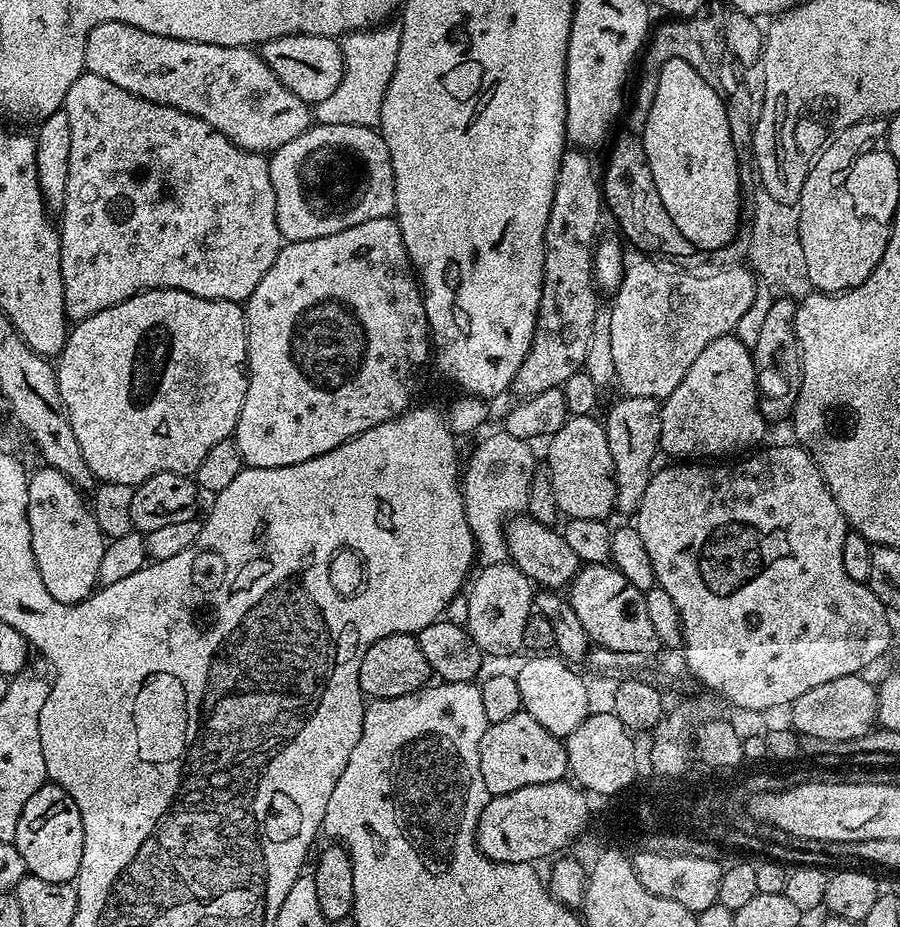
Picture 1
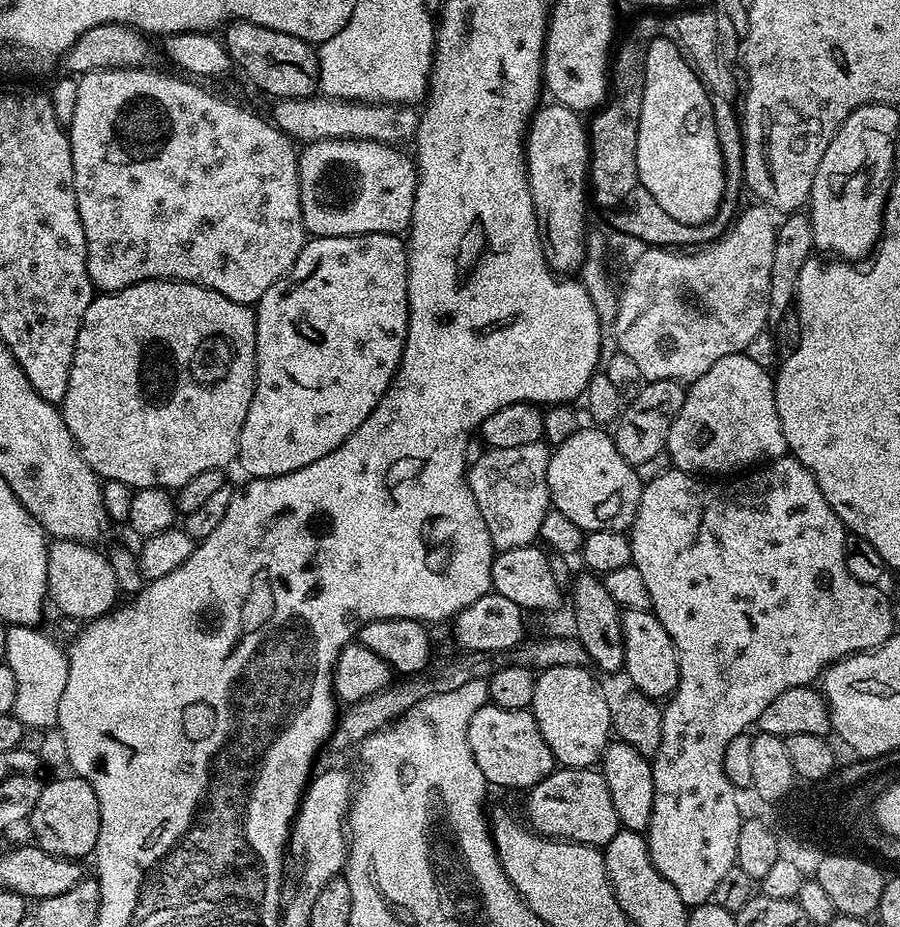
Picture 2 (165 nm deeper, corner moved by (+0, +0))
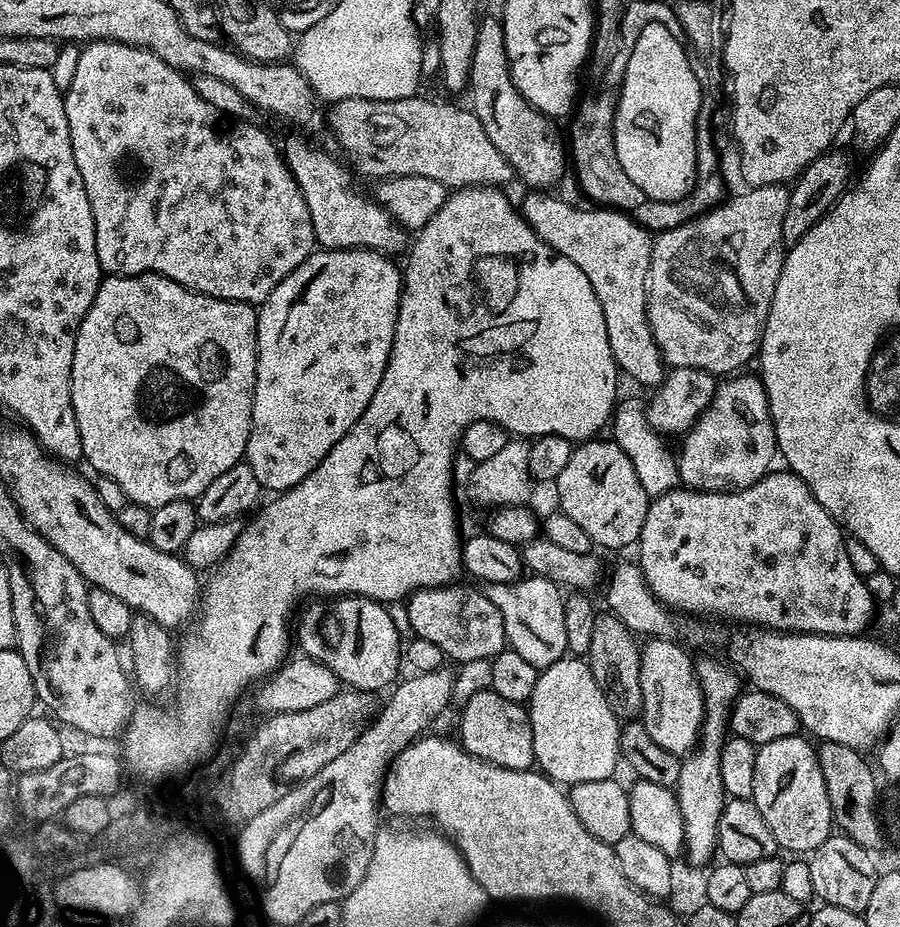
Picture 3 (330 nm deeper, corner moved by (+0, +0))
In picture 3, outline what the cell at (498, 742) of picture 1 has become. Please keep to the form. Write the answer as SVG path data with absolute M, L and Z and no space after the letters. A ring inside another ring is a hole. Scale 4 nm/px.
M491 688L482 690L474 694L470 699L463 701L460 712L460 736L459 743L464 745L468 752L478 758L482 758L491 764L497 764L510 770L529 770L536 764L536 755L534 754L534 734L530 726L530 718L525 705L518 702L510 702L502 694L492 691Z

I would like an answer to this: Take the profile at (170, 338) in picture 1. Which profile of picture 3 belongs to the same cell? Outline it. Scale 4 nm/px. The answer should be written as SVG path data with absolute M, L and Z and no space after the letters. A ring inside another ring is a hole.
M143 272L137 276L105 275L94 294L94 302L80 323L74 342L72 363L72 405L78 422L78 434L84 451L83 459L93 468L93 473L114 478L128 495L129 501L146 509L166 506L175 500L195 501L230 466L241 463L248 451L252 429L252 399L256 385L256 314L257 309L237 300L219 300L201 292L190 290L158 272Z

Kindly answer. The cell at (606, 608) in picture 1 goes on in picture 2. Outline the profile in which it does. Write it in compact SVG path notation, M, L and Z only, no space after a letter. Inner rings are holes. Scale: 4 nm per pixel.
M627 610L620 617L620 629L624 635L624 667L632 679L631 687L657 702L671 697L680 681L678 658L670 634L651 610Z

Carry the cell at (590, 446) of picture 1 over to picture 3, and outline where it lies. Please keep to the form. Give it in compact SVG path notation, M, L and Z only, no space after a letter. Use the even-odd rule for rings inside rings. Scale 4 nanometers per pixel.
M593 438L573 447L570 463L558 474L554 482L556 496L560 499L559 511L570 514L586 534L590 534L593 545L604 548L624 548L627 544L635 545L642 534L642 526L646 522L650 497L642 490L638 477L634 472L634 465L630 458L612 438Z

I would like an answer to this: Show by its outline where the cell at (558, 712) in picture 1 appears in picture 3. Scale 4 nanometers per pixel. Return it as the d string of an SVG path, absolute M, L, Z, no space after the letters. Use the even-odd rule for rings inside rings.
M563 658L543 669L526 707L534 734L536 764L544 775L561 786L610 780L617 775L616 763L622 760L622 724L583 659Z

